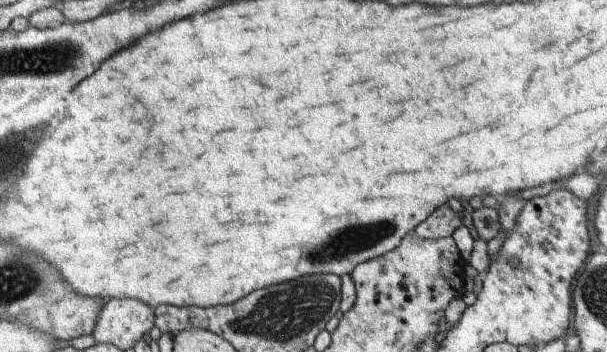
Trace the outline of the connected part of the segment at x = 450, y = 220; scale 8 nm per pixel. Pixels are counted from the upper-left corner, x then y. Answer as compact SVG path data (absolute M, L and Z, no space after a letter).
M446 203L438 207L423 223L414 229L420 238L435 239L442 237L451 237L456 228L465 225L468 229L474 228L473 216L471 210L465 206L462 210L463 220Z

